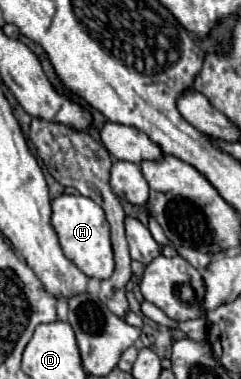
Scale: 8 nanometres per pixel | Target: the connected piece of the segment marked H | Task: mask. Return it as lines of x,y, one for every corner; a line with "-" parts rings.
58,195
52,201
52,227
60,239
60,247
64,255
74,261
88,277
92,279
108,279
114,271
114,255
110,245
110,227
106,223
104,211
98,203
84,195

